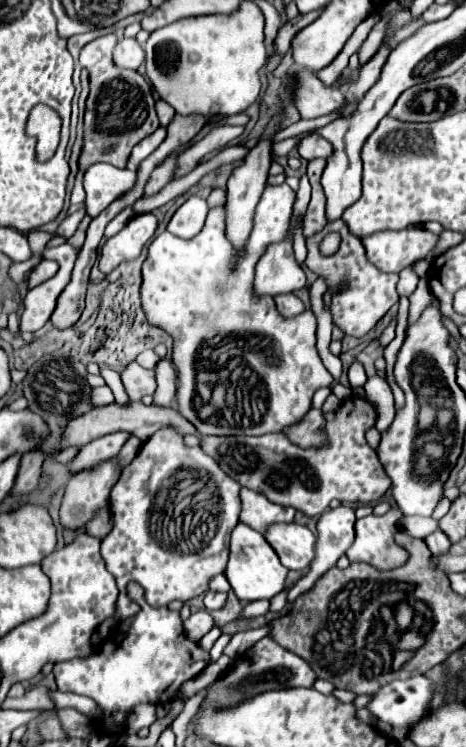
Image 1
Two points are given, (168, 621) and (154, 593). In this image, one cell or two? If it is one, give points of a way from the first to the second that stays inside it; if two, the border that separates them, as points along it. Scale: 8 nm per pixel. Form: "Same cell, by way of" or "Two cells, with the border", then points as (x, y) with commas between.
Two cells, with the border (129, 584), (130, 582), (135, 581), (144, 588), (145, 600), (147, 601), (147, 604), (149, 604), (149, 606), (152, 606), (153, 608), (167, 607)

